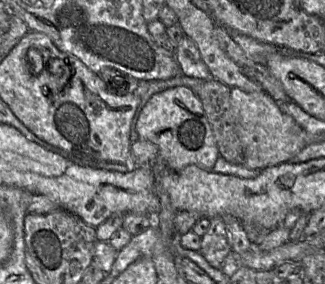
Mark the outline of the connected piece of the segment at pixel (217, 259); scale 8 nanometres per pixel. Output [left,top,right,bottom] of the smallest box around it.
[200,217,231,268]

